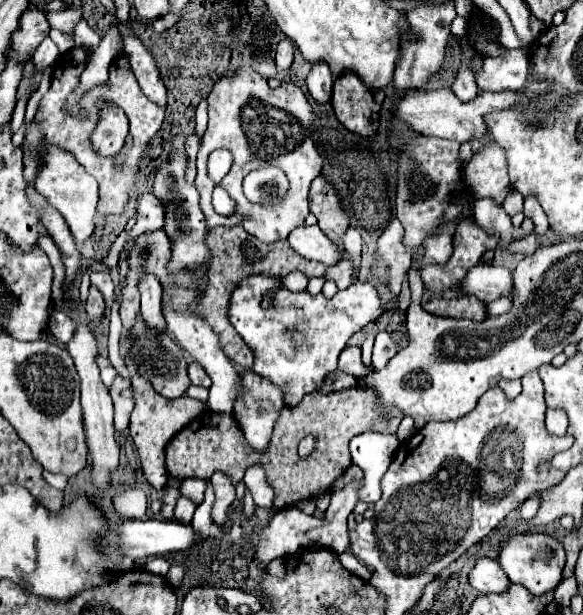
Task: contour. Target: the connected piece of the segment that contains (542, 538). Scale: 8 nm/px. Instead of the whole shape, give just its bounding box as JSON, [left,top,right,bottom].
[498,530,566,594]

